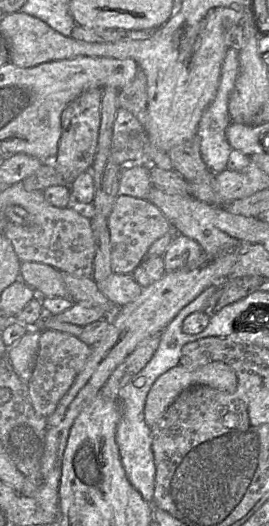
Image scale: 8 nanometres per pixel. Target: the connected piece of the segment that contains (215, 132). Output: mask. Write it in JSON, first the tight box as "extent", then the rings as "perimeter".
{"extent":[197,49,239,174],"perimeter":[[[228,49],[222,64],[221,75],[216,95],[211,103],[204,110],[197,128],[197,137],[200,138],[200,155],[208,169],[218,174],[226,169],[230,152],[233,150],[226,138],[226,129],[231,123],[228,112],[229,97],[239,73],[239,52],[235,49]]]}

